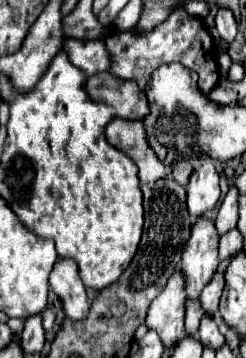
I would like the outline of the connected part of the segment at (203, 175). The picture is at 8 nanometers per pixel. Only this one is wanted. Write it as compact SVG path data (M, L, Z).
M209 155L197 157L199 167L193 169L187 183L187 207L193 217L205 215L219 201L219 173Z

